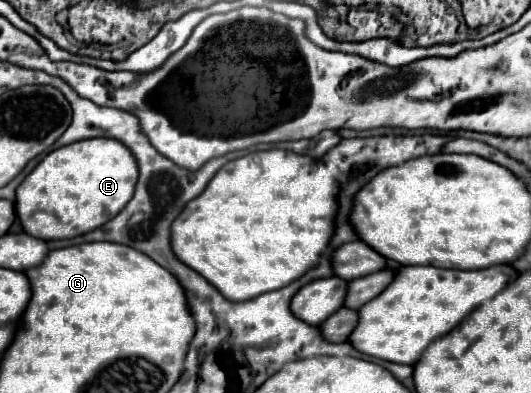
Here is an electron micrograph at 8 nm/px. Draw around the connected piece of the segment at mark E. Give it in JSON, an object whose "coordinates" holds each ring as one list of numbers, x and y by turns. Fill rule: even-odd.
{"coordinates":[[112,138,72,142,46,154,16,188,16,216,26,234,40,240,82,236,112,220,132,198,138,166,130,150]]}

